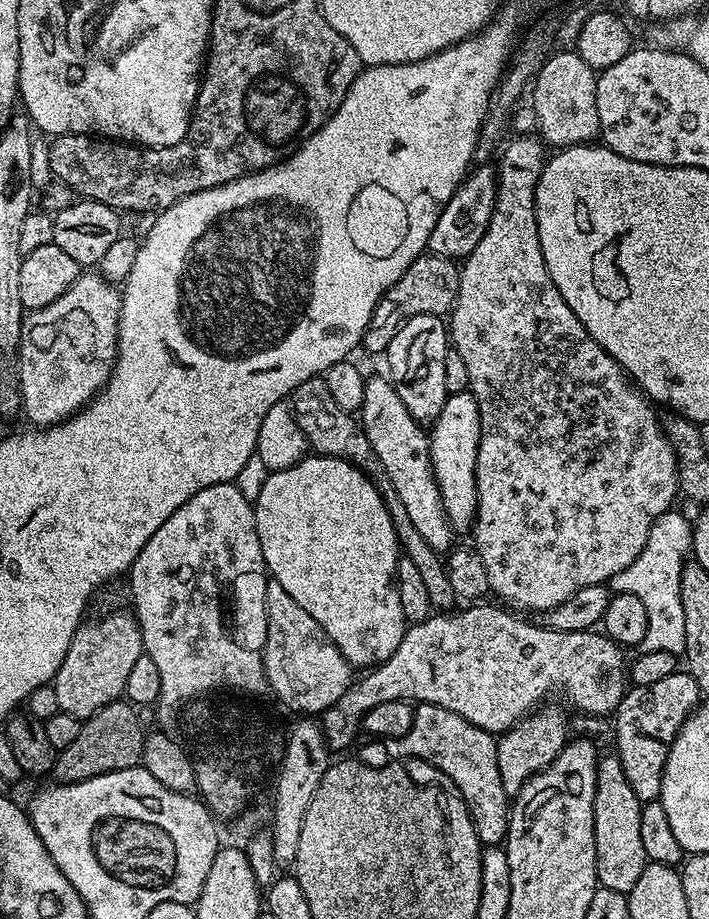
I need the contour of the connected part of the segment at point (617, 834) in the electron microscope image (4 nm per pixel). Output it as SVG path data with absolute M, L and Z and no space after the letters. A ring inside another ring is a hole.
M601 755L596 761L596 789L594 790L594 842L596 843L596 878L599 887L628 893L638 882L645 864L646 850L642 850L642 802L626 782L619 756Z

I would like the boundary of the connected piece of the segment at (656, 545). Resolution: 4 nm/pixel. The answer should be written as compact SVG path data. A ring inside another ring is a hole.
M669 510L662 513L650 526L650 534L646 538L646 546L642 546L642 554L634 558L626 570L613 576L610 588L613 593L629 592L642 598L642 606L646 606L648 623L646 638L642 645L643 651L666 650L677 654L683 653L686 646L686 634L683 627L663 628L660 624L677 623L678 593L680 590L680 575L686 563L686 557L692 550L693 521L683 516L680 510Z

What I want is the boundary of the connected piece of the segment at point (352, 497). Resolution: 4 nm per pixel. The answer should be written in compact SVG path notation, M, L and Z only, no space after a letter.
M308 454L296 464L290 465L288 469L283 469L280 472L269 471L265 485L262 486L262 492L254 501L254 507L256 509L258 542L262 546L264 567L269 573L272 571L271 579L276 580L278 586L282 586L282 590L286 590L286 594L290 594L290 598L294 598L294 602L298 602L298 606L302 606L302 610L306 610L306 614L310 614L310 618L314 618L314 622L322 625L324 633L332 639L334 646L338 646L338 650L348 659L349 664L360 670L368 670L377 664L386 662L386 658L390 658L390 654L394 654L394 650L398 650L406 627L406 621L402 614L402 602L398 602L398 590L396 589L396 563L402 558L402 549L396 537L390 510L383 505L379 490L372 480L354 465L340 460L338 457Z

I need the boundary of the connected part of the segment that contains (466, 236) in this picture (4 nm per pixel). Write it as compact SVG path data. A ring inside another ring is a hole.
M478 166L469 171L464 178L464 183L457 188L456 193L446 202L438 222L428 239L427 251L433 256L446 256L449 260L459 261L469 256L482 242L482 234L490 226L492 211L496 205L496 177L497 169L492 166Z

